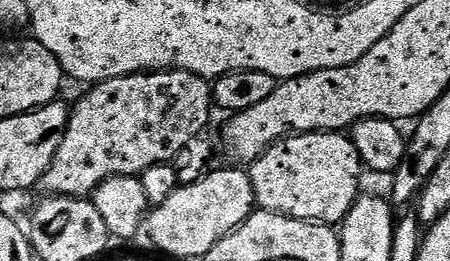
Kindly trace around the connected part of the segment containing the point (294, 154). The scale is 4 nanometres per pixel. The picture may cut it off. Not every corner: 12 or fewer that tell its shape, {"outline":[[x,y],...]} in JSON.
{"outline":[[343,132],[274,142],[249,173],[260,211],[339,224],[360,197]]}

